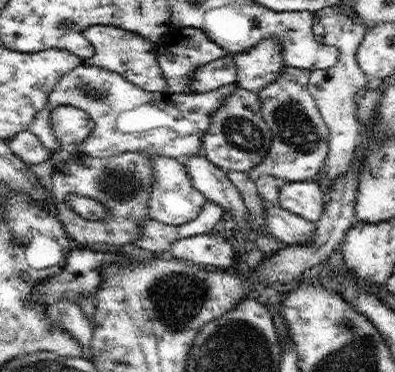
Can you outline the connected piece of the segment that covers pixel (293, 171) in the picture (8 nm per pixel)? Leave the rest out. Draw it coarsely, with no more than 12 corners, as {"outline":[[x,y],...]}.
{"outline":[[284,65],[257,92],[271,151],[247,172],[322,176],[330,132],[311,70]]}

